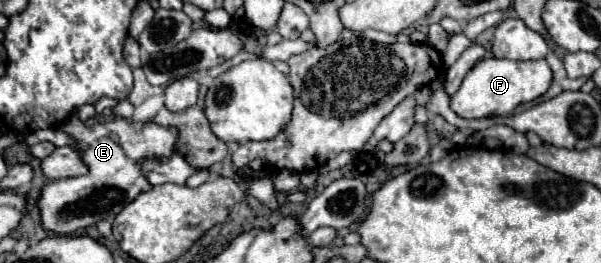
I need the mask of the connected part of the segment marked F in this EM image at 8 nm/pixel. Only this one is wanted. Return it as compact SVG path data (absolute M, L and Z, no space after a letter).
M485 58L475 64L455 96L451 96L451 110L467 120L491 118L491 116L507 116L519 104L537 100L543 96L553 80L553 72L547 60L529 60L529 62L515 62L515 60L499 60L499 58Z

